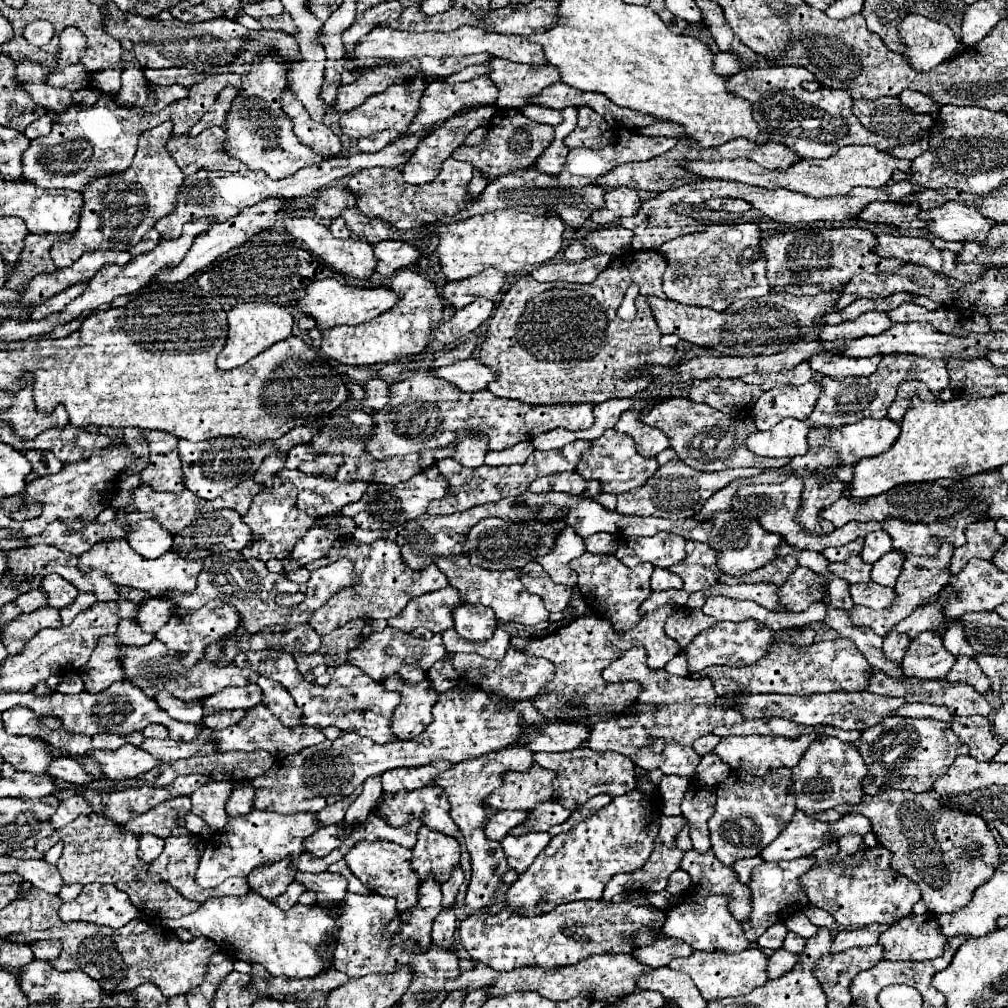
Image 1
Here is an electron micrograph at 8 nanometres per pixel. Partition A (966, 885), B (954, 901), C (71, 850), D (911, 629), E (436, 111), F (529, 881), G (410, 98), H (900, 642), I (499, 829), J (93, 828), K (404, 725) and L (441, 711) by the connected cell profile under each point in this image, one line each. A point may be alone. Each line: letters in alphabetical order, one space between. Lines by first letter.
A B
C J
D
E
F
G
H
I
K
L

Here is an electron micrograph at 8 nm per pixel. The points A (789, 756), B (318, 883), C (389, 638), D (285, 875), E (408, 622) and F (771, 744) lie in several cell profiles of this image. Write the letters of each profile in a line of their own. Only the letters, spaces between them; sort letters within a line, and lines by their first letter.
A F
B
C
D
E

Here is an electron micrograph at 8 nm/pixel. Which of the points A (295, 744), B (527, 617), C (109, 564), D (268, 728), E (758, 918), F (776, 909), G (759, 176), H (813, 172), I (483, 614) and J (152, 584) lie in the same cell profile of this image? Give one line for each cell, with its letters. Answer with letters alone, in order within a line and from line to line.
A D
B
C J
E F
G H
I

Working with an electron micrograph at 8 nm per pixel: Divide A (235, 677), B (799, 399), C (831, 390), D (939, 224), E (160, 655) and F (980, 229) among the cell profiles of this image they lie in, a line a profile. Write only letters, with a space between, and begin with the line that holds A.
A E
B
C
D F

